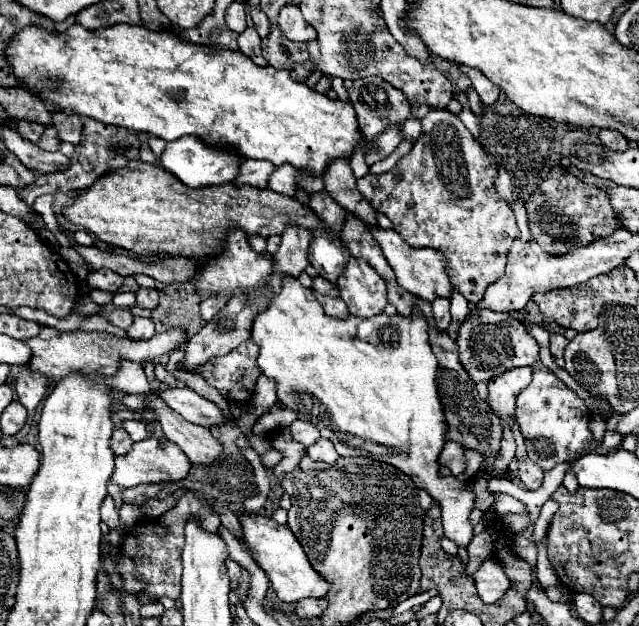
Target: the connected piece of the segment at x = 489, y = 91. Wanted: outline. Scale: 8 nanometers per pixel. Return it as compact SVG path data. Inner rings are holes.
M458 65L458 69L470 77L470 81L472 81L472 85L474 85L474 89L480 95L480 101L484 105L492 105L498 99L498 95L500 95L498 85L492 85L478 69L470 69L466 65Z

